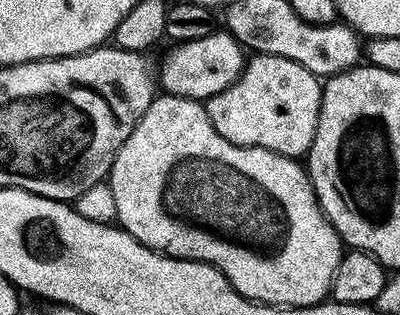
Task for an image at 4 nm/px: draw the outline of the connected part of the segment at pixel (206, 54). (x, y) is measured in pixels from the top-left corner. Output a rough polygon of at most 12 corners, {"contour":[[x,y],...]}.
{"contour":[[228,32],[176,43],[167,94],[206,101],[234,85],[245,48]]}

